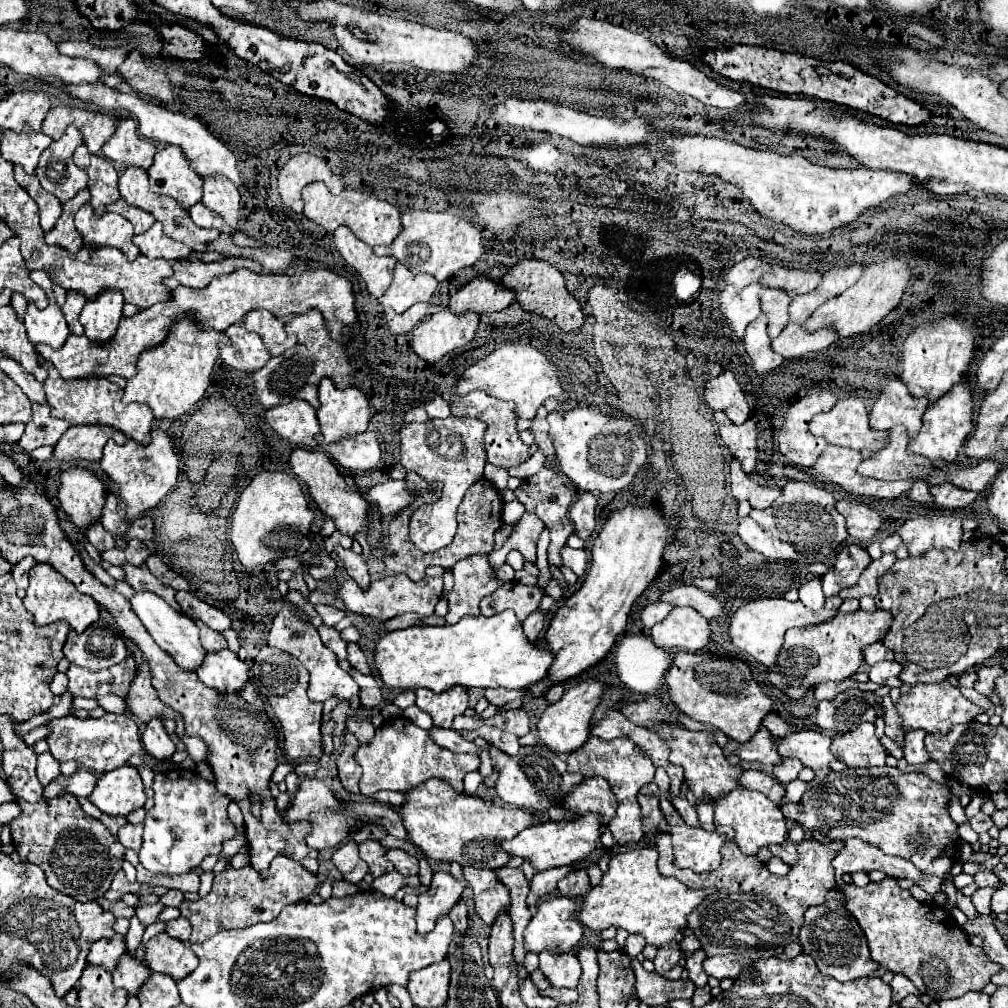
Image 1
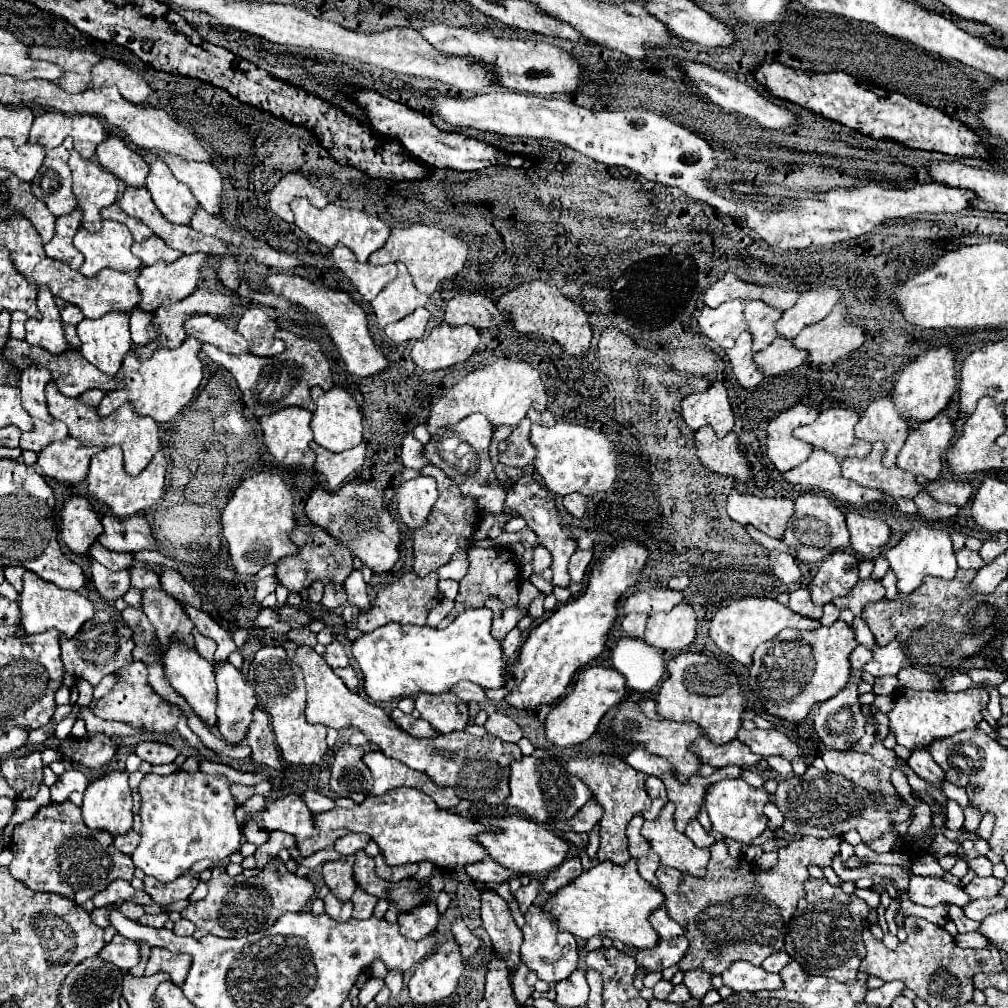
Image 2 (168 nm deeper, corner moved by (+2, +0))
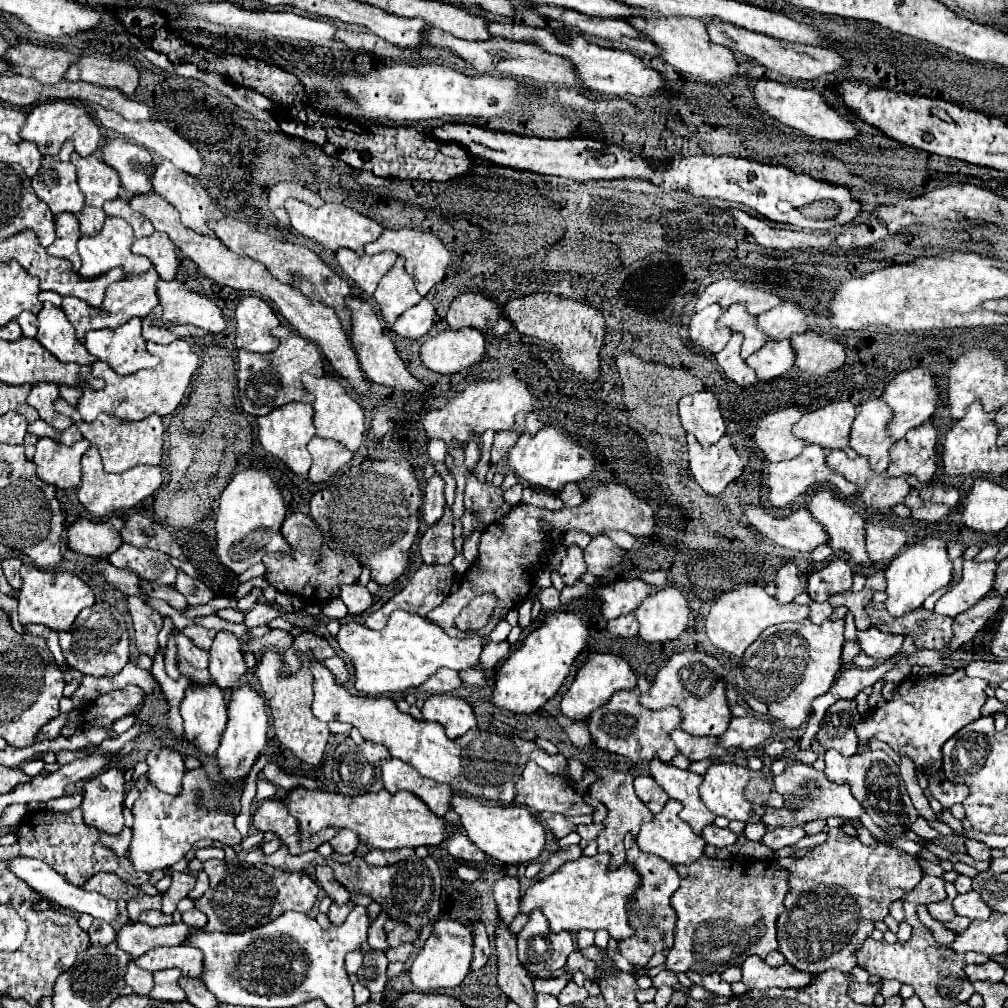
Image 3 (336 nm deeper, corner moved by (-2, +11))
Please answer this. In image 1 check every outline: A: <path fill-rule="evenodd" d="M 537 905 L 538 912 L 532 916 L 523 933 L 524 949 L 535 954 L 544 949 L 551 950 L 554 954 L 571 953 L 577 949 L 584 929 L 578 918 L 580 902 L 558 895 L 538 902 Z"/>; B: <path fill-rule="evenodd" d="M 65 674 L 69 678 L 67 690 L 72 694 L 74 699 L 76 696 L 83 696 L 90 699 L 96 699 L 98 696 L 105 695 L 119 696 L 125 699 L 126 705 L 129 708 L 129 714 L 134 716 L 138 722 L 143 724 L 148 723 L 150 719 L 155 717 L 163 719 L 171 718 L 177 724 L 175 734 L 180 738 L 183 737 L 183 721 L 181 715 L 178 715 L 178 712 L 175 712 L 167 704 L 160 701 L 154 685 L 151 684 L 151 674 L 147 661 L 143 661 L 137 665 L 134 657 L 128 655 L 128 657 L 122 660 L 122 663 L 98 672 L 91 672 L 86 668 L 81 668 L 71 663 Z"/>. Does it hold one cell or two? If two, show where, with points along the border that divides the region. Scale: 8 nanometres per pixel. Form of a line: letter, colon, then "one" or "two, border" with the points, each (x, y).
A: one
B: two, border (137, 665), (135, 676), (130, 682), (126, 698)

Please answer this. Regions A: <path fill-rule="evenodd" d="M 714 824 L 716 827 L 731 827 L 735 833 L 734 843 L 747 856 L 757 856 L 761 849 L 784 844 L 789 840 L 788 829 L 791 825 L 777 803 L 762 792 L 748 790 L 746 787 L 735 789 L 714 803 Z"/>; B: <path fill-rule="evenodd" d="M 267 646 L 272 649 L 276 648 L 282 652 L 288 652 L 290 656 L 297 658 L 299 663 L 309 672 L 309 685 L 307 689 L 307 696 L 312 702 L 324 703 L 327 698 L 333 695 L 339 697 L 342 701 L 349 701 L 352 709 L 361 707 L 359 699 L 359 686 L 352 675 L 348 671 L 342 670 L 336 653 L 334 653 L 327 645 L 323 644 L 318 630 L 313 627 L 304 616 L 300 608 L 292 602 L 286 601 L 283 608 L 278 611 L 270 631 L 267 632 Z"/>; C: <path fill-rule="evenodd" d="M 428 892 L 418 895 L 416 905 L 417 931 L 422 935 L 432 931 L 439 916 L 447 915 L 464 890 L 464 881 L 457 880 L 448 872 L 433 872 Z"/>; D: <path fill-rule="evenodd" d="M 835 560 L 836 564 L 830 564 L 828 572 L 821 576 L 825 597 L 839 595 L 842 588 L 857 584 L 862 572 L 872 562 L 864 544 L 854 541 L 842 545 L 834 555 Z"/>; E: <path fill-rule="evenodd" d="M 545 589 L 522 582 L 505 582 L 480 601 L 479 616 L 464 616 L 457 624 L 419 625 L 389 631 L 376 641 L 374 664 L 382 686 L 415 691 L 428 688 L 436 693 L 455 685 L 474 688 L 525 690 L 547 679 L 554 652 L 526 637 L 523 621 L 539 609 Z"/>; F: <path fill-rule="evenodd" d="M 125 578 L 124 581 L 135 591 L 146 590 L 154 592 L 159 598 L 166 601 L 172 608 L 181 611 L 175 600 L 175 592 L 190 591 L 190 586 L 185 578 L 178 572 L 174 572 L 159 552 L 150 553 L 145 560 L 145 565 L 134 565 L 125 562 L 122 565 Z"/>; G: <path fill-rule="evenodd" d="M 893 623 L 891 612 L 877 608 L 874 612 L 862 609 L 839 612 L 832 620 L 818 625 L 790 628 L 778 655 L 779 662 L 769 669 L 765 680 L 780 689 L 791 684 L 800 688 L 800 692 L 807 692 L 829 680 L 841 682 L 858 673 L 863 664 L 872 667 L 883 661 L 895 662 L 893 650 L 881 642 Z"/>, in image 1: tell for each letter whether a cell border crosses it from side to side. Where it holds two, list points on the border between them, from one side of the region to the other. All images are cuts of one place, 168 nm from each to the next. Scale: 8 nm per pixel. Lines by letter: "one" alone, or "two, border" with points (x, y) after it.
A: one
B: one
C: one
D: one
E: two, border (481, 615), (493, 615), (509, 608), (522, 621)
F: two, border (144, 565), (163, 583), (177, 590)
G: two, border (880, 642), (874, 641), (864, 649), (863, 661), (865, 663)

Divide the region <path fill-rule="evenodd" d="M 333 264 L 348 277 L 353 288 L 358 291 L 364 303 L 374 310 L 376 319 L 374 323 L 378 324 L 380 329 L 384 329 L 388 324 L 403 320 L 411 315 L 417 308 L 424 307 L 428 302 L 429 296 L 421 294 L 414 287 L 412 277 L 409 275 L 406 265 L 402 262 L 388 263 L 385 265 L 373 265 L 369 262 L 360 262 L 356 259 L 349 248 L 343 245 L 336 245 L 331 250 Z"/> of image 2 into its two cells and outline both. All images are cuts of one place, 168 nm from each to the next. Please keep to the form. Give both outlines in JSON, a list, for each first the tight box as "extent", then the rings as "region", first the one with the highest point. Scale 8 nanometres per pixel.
[{"extent":[331,245,397,305],"region":[[[336,245],[331,250],[333,264],[348,277],[353,288],[358,291],[364,303],[370,305],[384,286],[397,276],[397,263],[373,265],[360,262],[349,248]]]},{"extent":[369,262,429,329],"region":[[[399,262],[396,278],[382,288],[369,308],[376,314],[373,322],[377,323],[380,329],[384,329],[388,324],[405,319],[417,308],[424,307],[428,299],[429,296],[416,290],[406,265]]]}]

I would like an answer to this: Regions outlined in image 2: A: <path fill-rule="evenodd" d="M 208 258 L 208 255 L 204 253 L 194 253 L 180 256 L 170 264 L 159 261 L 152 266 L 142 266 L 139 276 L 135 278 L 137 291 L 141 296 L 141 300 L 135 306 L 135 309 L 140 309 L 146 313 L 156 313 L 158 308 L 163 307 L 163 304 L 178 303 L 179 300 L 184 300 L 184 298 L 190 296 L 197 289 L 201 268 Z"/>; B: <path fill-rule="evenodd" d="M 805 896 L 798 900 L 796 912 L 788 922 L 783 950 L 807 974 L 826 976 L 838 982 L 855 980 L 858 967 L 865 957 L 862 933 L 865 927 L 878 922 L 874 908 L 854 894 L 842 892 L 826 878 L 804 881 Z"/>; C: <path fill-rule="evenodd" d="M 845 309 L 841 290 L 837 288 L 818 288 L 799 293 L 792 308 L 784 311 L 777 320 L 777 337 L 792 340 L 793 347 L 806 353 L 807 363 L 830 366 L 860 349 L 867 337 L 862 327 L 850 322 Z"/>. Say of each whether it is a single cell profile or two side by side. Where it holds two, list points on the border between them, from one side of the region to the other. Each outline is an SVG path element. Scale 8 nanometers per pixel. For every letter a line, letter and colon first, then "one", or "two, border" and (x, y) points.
A: one
B: one
C: two, border (841, 300), (821, 320), (806, 326), (791, 339)

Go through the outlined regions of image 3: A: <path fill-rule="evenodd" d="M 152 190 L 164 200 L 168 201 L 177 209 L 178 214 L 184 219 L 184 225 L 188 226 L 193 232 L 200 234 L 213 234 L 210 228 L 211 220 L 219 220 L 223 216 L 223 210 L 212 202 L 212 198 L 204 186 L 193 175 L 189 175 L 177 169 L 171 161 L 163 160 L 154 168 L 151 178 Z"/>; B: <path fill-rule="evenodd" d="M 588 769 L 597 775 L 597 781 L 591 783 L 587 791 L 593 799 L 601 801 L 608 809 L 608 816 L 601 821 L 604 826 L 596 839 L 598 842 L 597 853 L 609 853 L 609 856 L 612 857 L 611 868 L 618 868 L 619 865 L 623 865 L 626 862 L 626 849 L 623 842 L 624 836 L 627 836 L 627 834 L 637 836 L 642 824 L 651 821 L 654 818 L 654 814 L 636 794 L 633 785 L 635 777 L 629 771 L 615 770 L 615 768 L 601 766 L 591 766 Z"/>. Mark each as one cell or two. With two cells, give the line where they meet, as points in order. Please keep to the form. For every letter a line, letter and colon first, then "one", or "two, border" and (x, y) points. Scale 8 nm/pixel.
A: one
B: one

